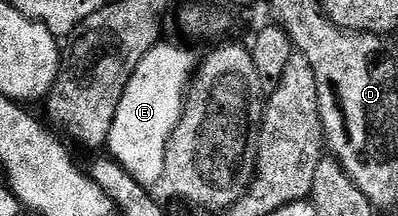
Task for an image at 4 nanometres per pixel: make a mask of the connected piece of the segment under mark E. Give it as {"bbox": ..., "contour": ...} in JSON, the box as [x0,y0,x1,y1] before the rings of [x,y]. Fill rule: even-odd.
{"bbox":[106,41,198,188],"contour":[[[161,41],[146,53],[146,57],[142,57],[142,61],[138,61],[138,69],[134,69],[134,77],[130,77],[126,93],[122,93],[106,151],[146,188],[155,188],[155,183],[165,178],[168,142],[178,129],[197,66],[198,57],[196,59],[190,48]]]}

